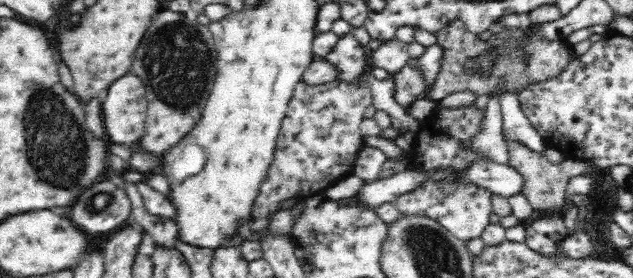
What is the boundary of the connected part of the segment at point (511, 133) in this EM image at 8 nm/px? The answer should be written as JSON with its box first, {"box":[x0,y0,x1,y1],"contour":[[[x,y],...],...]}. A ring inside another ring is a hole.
{"box":[498,92,549,153],"contour":[[[504,92],[498,95],[502,109],[503,131],[506,139],[521,142],[529,149],[544,153],[549,149],[543,136],[523,113],[518,94]]]}

